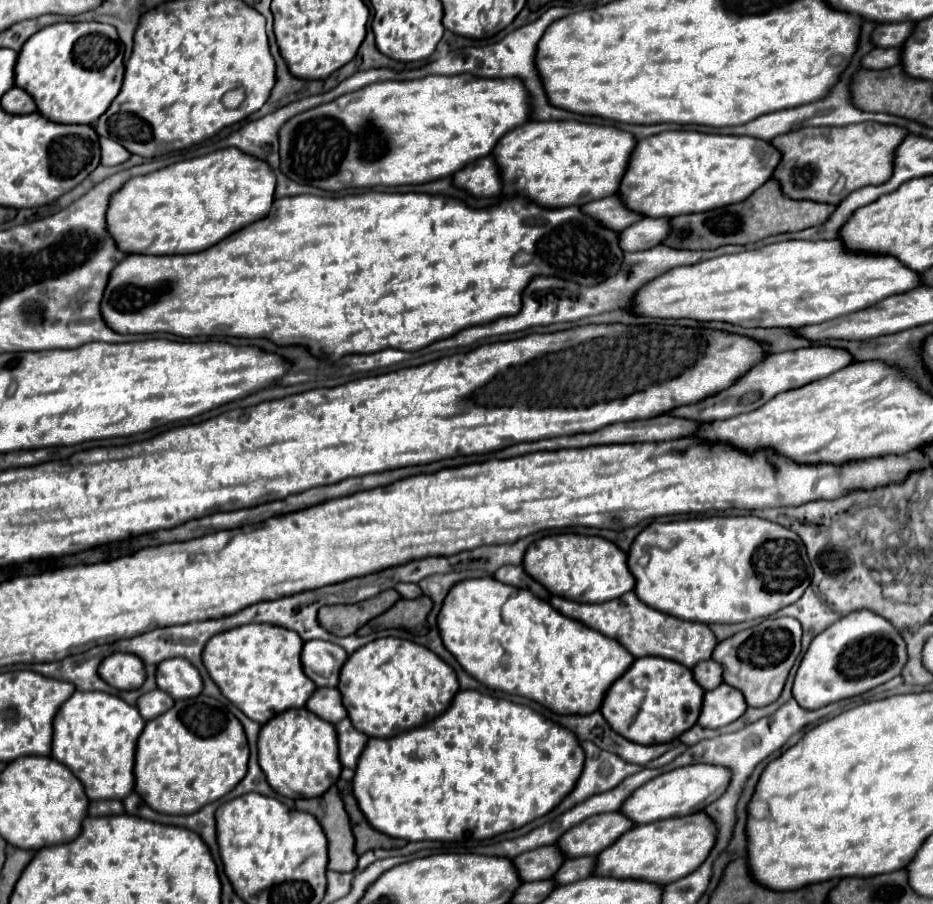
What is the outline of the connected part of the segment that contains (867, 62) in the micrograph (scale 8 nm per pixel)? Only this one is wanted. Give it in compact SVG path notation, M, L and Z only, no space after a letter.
M873 48L869 54L861 58L861 68L871 68L871 70L883 70L899 64L901 60L901 50L899 48Z

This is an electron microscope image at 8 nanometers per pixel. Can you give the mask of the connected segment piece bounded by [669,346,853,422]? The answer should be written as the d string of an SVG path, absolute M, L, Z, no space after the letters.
M809 346L809 348L801 348L793 352L771 354L771 356L765 356L765 360L761 360L759 364L755 364L755 368L751 368L751 372L743 376L743 380L737 380L731 388L727 388L727 392L717 392L715 396L707 396L703 404L687 404L687 408L675 408L675 412L671 412L669 416L691 416L691 420L713 422L713 420L731 418L743 412L753 412L761 408L765 402L769 402L773 396L777 396L779 392L801 388L809 382L815 382L819 378L825 378L849 366L851 362L853 358L849 352L829 348L829 346Z

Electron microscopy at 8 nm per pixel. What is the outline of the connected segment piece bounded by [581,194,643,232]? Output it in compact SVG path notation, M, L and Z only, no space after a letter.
M617 194L601 198L601 200L593 200L585 206L581 206L581 210L587 216L595 216L595 220L599 220L599 224L607 224L607 228L615 228L617 232L621 232L629 224L635 224L639 218L643 218L643 216L623 208L621 198Z

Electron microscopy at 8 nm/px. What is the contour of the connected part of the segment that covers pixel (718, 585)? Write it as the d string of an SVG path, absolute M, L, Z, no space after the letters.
M759 516L653 522L633 540L627 566L637 580L635 594L647 606L705 624L767 618L799 600L811 584L813 572L801 538L793 530Z

